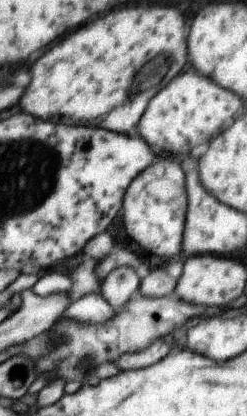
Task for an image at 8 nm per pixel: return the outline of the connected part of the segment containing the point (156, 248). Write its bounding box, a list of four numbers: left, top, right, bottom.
[122,156,186,257]

